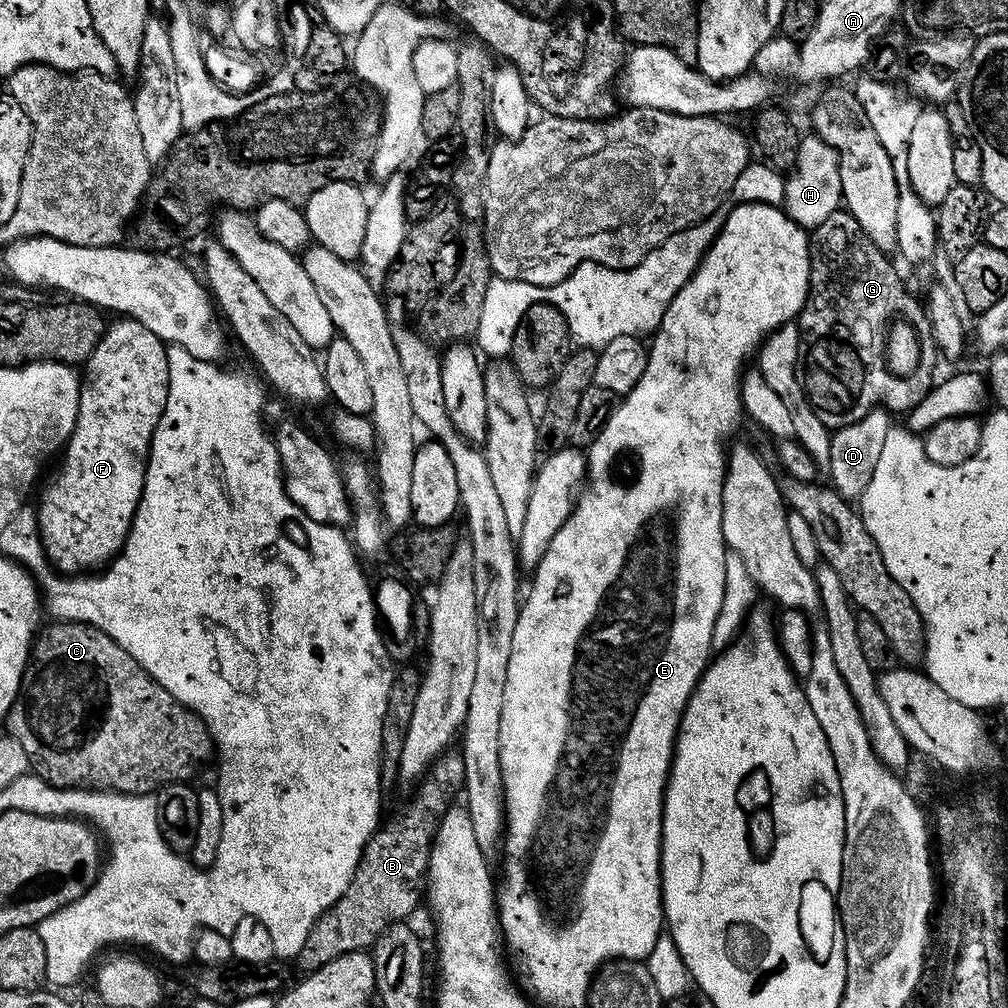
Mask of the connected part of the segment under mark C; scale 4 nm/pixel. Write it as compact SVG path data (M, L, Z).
M52 622L49 628L35 637L32 651L26 665L26 696L28 692L28 708L23 702L13 704L8 712L6 721L7 731L26 749L31 771L41 776L48 784L56 788L84 788L87 790L103 790L105 792L123 792L126 796L139 796L153 791L155 784L168 784L171 780L188 780L196 772L200 760L208 755L213 755L214 741L212 733L208 731L203 720L192 709L172 697L168 691L157 682L114 638L110 638L107 632L98 630L89 624L78 624L75 622Z

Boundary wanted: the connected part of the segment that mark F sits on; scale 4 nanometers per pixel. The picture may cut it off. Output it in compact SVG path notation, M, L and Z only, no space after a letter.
M114 320L105 327L104 337L86 361L88 373L82 376L76 425L63 449L64 461L56 477L45 486L36 508L36 526L40 529L44 552L53 568L61 574L84 574L119 556L132 528L140 497L144 494L148 448L152 445L152 435L168 397L168 348L164 341L136 320Z

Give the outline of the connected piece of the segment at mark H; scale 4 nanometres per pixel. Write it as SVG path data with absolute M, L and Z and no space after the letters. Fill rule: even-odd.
M801 135L796 163L784 181L783 211L787 212L788 217L801 228L811 230L826 222L830 214L841 211L843 199L838 153L818 135Z

